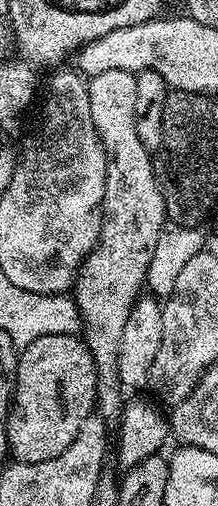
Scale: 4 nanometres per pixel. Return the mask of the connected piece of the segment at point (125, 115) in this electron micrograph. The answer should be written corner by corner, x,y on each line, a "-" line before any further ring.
107,70
104,74
96,74
88,80
88,102
92,106
92,122
102,139
106,151
106,185
102,199
102,229
100,238
74,278
72,295
78,313
82,315
84,339
94,359
98,371
98,403
97,415
107,422
117,421
122,414
124,389
118,382
118,359
120,358
120,338
124,338
124,322
128,322
130,308
143,295
148,262
152,262
152,254
156,251
156,238
160,238
162,229
166,227
166,211
164,198
154,176
152,154
140,142
136,135
136,75
124,70

